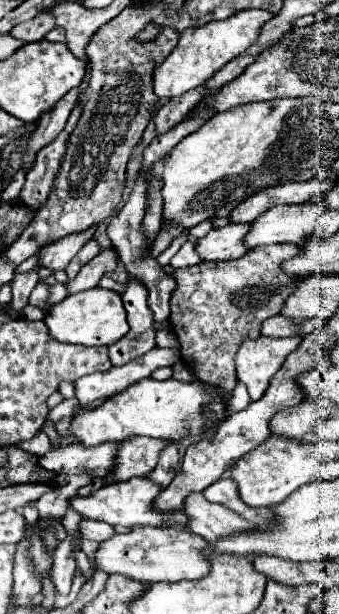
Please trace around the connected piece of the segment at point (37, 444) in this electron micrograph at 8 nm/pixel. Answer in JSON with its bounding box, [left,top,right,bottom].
[17,430,51,456]

